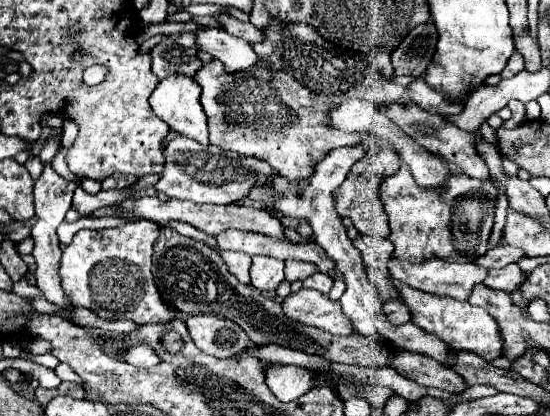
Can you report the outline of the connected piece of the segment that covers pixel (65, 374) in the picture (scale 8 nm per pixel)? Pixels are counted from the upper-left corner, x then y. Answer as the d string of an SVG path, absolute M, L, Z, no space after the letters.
M61 363L61 365L55 369L55 373L59 375L61 381L71 381L71 383L77 383L77 385L85 385L85 381L83 381L77 373L73 373L73 369L71 369L69 365L65 365L65 363Z

